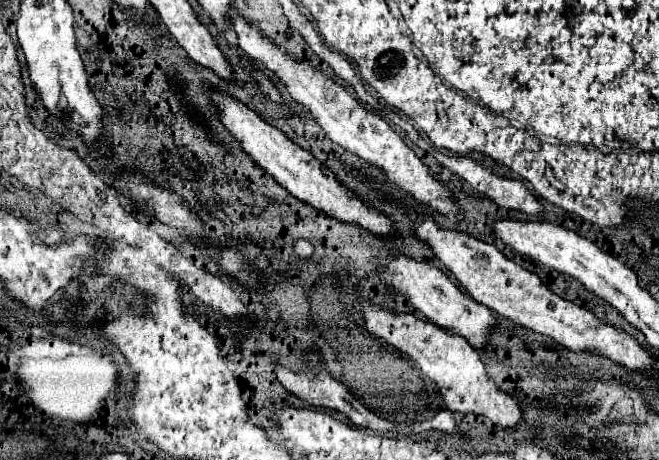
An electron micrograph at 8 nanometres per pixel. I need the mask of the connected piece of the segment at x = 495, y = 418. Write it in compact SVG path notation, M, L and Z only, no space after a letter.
M360 300L360 304L366 316L368 332L386 340L396 350L412 358L418 364L418 368L438 386L438 392L442 394L448 410L486 416L502 428L516 428L516 424L522 420L520 398L498 388L498 384L486 374L480 354L464 338L448 334L446 330L438 330L438 326L434 328L430 322L424 322L414 314L392 314L380 310L378 306L366 300Z

